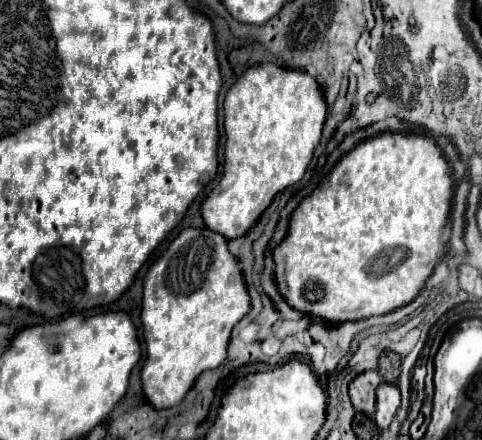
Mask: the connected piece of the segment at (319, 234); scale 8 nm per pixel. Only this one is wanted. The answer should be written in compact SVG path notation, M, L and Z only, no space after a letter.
M385 132L379 136L373 136L369 140L359 142L351 152L347 152L331 170L329 178L313 190L311 196L301 200L301 204L291 214L291 224L285 240L275 248L275 264L277 264L277 286L279 292L285 296L287 304L299 312L307 312L311 316L329 320L329 322L357 322L365 320L369 316L383 316L389 314L401 306L407 306L417 298L417 294L423 290L425 282L431 278L435 266L447 256L449 252L449 236L451 236L451 204L455 196L453 186L453 172L437 146L437 142L427 134L401 134L401 132Z

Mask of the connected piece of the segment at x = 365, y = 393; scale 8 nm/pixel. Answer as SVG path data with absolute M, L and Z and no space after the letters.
M371 370L365 372L361 376L357 376L351 384L349 384L349 396L351 396L351 404L357 412L365 414L367 418L373 418L375 412L375 392L381 384L381 376Z

